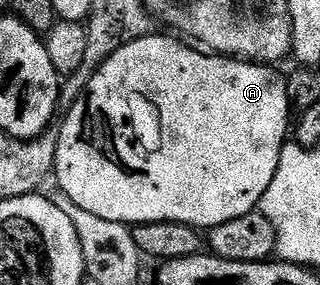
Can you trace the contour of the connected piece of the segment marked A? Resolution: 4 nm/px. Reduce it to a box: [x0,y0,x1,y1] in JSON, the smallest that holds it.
[53,33,293,229]

